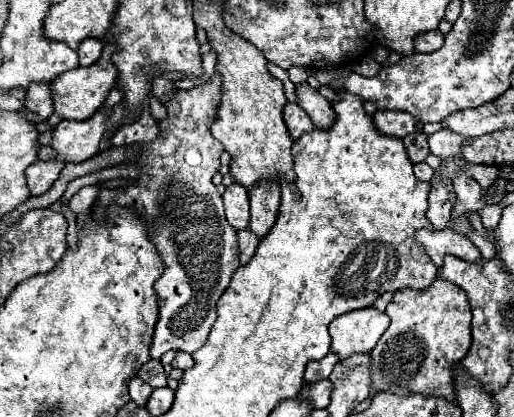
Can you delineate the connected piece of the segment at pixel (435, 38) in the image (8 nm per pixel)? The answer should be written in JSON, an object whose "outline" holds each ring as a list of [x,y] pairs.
{"outline":[[[430,30],[430,32],[422,34],[422,36],[418,36],[416,42],[414,42],[416,52],[426,52],[426,54],[440,50],[442,44],[444,44],[444,36],[440,34],[440,30]]]}

